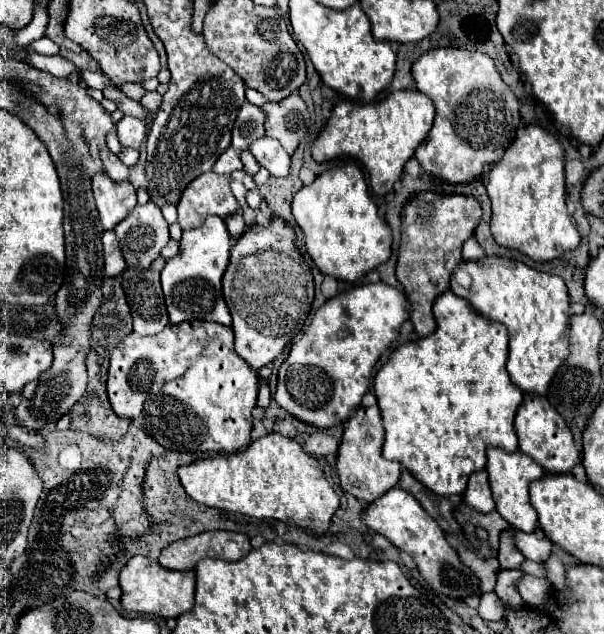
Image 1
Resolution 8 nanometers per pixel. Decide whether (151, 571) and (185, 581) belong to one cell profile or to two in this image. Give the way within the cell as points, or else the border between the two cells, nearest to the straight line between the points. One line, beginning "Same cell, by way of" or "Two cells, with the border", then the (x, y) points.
Same cell, by way of (180, 596)

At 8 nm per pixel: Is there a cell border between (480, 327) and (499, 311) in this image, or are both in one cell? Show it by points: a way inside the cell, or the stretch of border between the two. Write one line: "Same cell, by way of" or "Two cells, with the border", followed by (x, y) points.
Two cells, with the border (450, 289), (457, 296), (468, 300), (481, 316), (505, 326), (508, 332), (506, 369), (513, 384), (524, 393)

